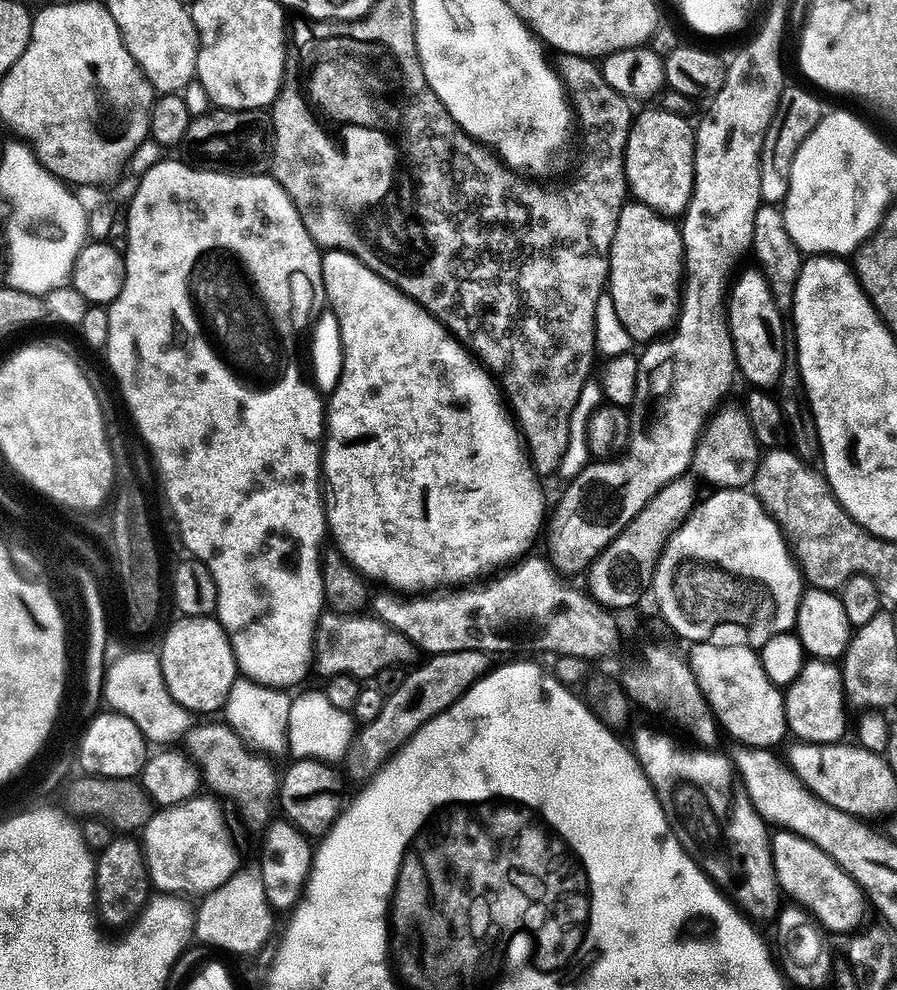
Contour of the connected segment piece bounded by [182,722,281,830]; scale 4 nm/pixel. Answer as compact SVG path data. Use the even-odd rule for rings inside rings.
M227 722L193 723L182 744L200 771L203 787L213 797L224 802L229 800L236 807L237 814L244 819L246 827L258 830L268 828L274 816L272 808L274 812L278 804L281 773L278 768L276 772L275 766L268 761L271 759L263 751L250 746L249 742Z

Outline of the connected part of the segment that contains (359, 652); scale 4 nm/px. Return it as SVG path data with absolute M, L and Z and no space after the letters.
M325 610L316 624L314 645L314 672L327 678L329 676L355 676L364 682L375 678L378 670L391 664L407 665L414 653L411 644L398 630L391 628L386 621L375 614L357 614Z

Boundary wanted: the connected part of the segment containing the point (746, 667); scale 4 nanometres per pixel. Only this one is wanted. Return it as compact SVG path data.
M696 642L691 645L692 648L689 652L686 652L686 659L689 666L693 670L694 678L697 679L698 686L701 688L702 694L705 696L706 702L712 708L712 712L716 717L716 723L721 729L726 733L729 732L730 735L736 739L736 742L739 742L741 745L750 747L750 748L767 748L769 750L775 749L775 744L779 742L783 736L786 736L788 732L788 724L784 720L784 698L781 692L781 689L775 684L769 683L766 678L766 674L762 670L760 665L760 658L755 647L749 647L747 643L739 642L740 644L712 644L713 642Z

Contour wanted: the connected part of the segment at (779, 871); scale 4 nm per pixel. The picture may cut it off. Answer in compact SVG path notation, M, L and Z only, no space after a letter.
M776 830L770 836L770 851L772 869L781 893L789 901L805 908L821 929L827 930L829 933L832 931L851 934L865 923L866 897L864 893L832 861L831 856L828 856L818 846L814 846L814 842L810 842L793 832Z

